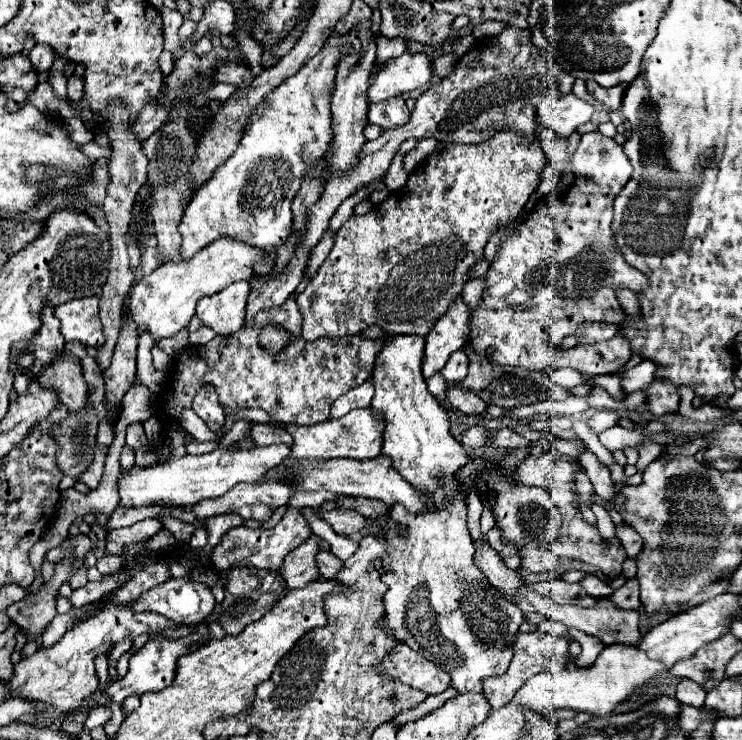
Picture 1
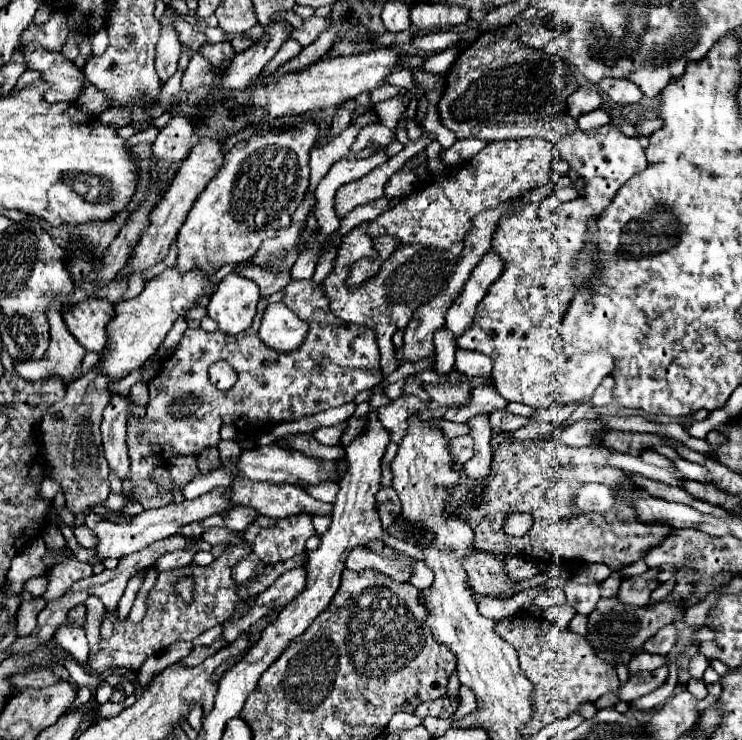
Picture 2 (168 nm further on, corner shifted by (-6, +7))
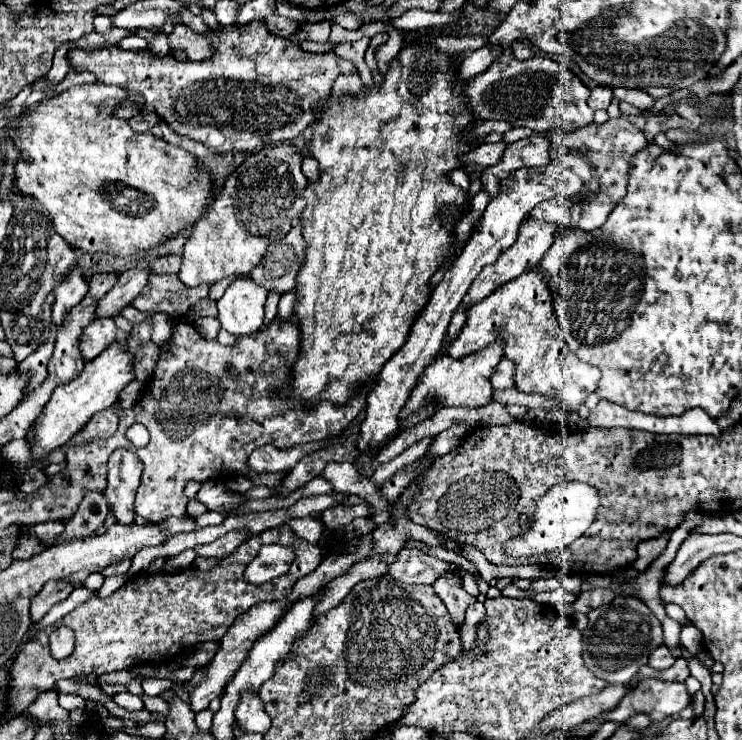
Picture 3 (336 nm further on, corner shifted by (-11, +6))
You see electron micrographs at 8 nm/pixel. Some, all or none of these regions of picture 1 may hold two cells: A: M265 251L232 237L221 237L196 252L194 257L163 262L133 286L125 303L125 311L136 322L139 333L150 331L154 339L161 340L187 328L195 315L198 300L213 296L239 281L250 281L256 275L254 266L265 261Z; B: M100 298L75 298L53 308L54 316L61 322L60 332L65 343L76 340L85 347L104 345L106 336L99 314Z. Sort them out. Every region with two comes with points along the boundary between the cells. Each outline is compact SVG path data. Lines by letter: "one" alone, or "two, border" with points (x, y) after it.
A: one
B: one

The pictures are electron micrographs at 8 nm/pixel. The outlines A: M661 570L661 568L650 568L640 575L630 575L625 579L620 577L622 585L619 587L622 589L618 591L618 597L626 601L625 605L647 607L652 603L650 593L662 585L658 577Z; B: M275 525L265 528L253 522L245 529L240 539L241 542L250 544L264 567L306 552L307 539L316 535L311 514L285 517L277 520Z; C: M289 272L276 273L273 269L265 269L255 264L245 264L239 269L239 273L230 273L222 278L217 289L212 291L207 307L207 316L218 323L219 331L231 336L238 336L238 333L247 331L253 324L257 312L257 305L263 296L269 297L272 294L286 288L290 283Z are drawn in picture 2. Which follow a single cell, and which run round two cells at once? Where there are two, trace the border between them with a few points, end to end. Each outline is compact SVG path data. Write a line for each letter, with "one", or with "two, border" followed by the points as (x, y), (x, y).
A: one
B: one
C: two, border (238, 274), (248, 277), (258, 287), (258, 292), (262, 296)

